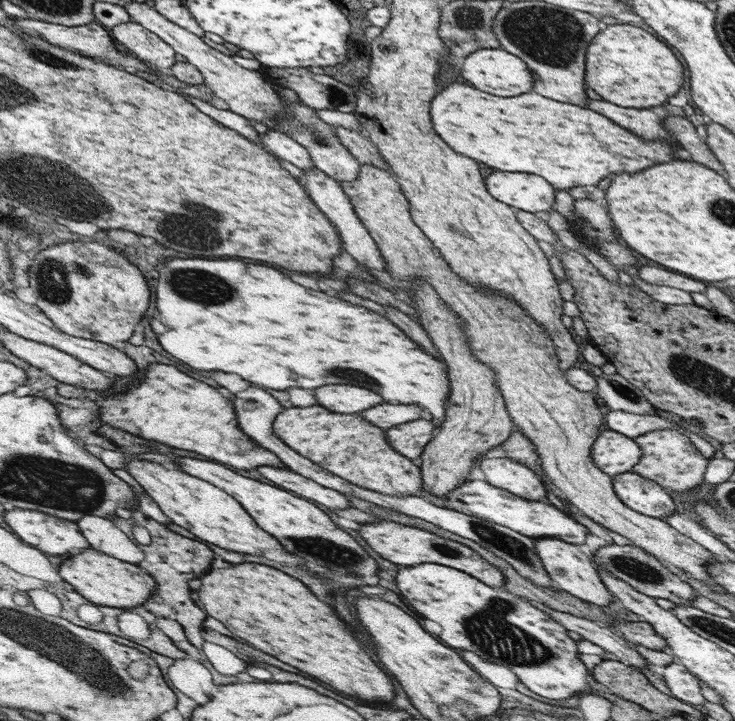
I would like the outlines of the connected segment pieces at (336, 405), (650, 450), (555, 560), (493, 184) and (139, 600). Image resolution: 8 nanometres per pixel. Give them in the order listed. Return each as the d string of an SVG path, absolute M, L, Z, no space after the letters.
M330 384L330 386L320 386L314 390L316 402L332 412L338 414L354 414L368 410L370 406L382 404L382 396L378 396L372 390L362 390L358 386L348 386L348 384Z
M676 429L653 430L635 438L641 448L642 456L631 472L652 480L662 488L670 488L676 492L692 490L694 486L704 481L709 459L694 446L694 443L684 433Z
M543 538L535 541L535 551L558 589L598 606L608 606L613 601L614 597L602 582L592 558L582 553L578 545L560 539Z
M492 172L485 180L488 193L508 207L544 215L553 209L557 189L536 174Z
M92 547L74 552L72 556L63 560L57 568L59 575L74 587L88 602L98 606L118 607L130 610L146 602L151 594L155 594L156 581L138 565L124 562Z

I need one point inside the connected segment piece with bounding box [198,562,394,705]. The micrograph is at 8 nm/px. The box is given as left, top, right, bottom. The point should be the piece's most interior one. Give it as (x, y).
(276, 613)

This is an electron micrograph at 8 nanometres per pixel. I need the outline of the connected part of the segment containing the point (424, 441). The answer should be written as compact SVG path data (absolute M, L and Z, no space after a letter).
M412 420L402 426L394 426L386 432L388 442L394 446L396 452L404 454L406 458L418 458L424 447L434 438L436 423L436 421Z

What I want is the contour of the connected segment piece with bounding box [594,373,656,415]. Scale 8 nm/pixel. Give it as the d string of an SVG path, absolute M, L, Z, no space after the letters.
M600 374L596 379L595 392L602 397L612 410L624 410L632 414L646 415L656 410L643 392L620 374Z

